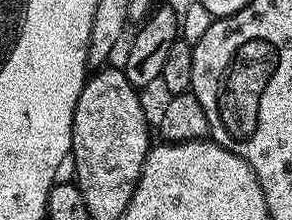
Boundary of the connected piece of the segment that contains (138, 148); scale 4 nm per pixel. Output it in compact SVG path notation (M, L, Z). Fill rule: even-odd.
M110 66L95 70L98 72L95 75L93 72L82 87L73 111L70 142L74 179L90 179L90 175L94 175L94 187L86 187L86 183L81 183L78 186L80 193L90 191L90 195L98 195L98 199L102 199L102 195L118 195L118 191L133 192L150 148L150 124L144 117L141 94L128 81L125 70ZM106 163L110 163L110 167L114 167L114 163L118 163L118 167L130 167L130 171L122 175L122 179L126 179L122 187L114 183L114 175L110 175L110 183L102 183L102 167L106 167ZM86 167L90 167L90 175L82 175Z

